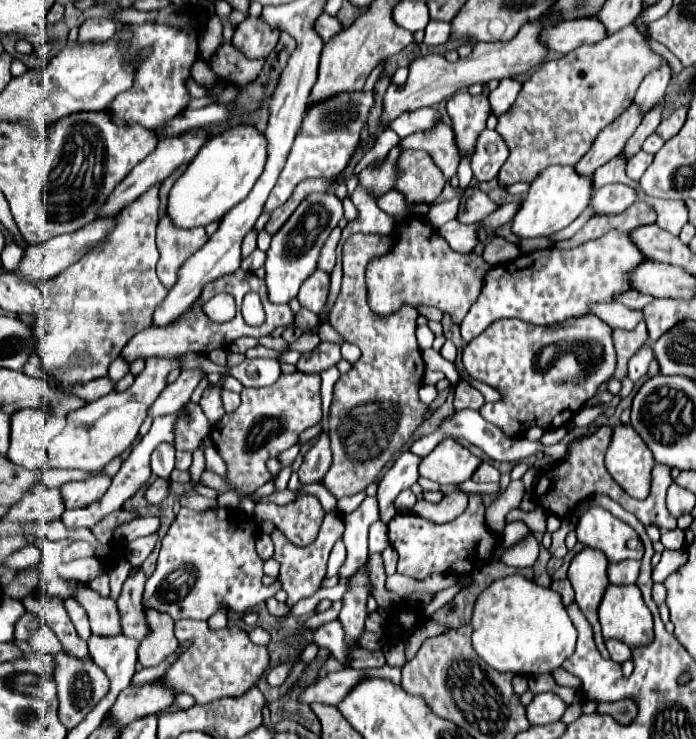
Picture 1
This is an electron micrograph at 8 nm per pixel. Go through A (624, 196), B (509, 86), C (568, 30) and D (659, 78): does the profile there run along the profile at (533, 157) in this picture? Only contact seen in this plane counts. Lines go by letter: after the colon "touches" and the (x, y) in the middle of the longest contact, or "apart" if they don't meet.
A: apart
B: touches (513, 101)
C: touches (583, 44)
D: touches (643, 79)

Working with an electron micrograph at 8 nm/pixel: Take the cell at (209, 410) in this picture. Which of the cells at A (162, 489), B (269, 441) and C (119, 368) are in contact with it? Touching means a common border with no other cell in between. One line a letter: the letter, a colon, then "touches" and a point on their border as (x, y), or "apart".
A: apart
B: touches (219, 420)
C: apart

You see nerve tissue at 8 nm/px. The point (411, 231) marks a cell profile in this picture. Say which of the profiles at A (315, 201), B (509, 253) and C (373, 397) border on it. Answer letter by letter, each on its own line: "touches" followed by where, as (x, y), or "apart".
A: apart
B: touches (486, 261)
C: touches (366, 286)

